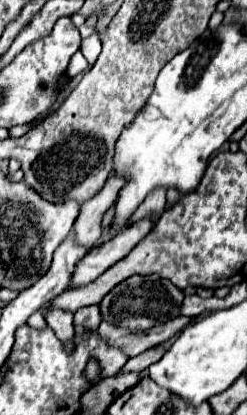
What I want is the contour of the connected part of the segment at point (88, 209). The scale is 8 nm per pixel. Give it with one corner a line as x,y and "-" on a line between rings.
115,172
107,178
105,186
87,202
81,204
81,214
75,222
75,238
79,240
79,244
91,248
99,236
101,236
101,220
105,216
105,212
115,204
121,188
125,186
123,176
115,176

